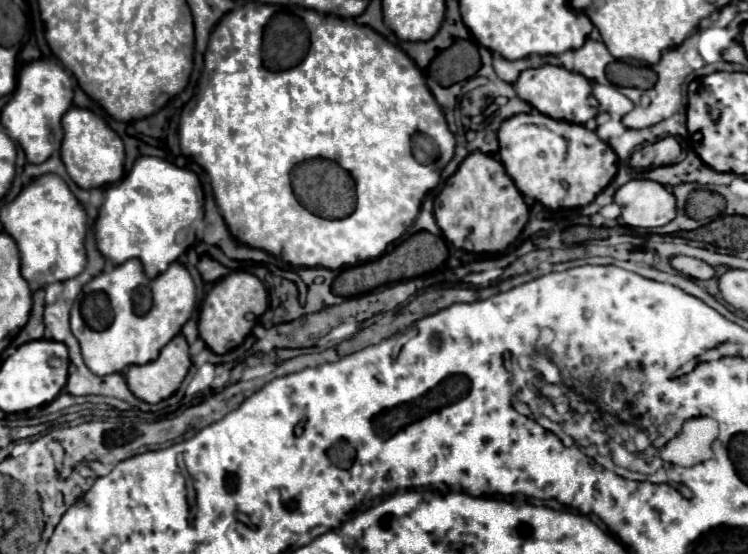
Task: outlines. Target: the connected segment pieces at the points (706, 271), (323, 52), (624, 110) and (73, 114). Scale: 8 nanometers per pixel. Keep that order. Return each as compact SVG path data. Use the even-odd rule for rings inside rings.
M674 256L672 266L678 272L682 272L684 276L690 276L694 280L708 280L708 278L714 278L714 274L716 274L716 270L710 264L698 260L698 258L688 258L688 256Z
M246 2L240 8L228 12L214 27L204 57L204 71L199 80L198 94L194 94L186 102L186 106L182 108L182 118L180 118L180 148L182 148L182 154L194 158L196 164L200 164L208 172L218 210L224 216L232 236L238 242L248 244L252 248L266 250L268 254L274 254L274 256L282 258L284 262L288 262L292 266L308 266L308 268L324 266L324 268L336 270L336 268L342 268L342 266L354 266L358 262L378 258L386 250L388 244L392 244L394 240L398 240L406 232L406 228L418 216L418 210L420 210L420 204L422 204L422 198L426 196L426 192L439 184L440 170L454 156L455 136L449 130L446 118L440 112L440 108L438 108L434 96L430 94L430 90L428 90L428 86L424 82L424 76L416 68L416 64L398 46L392 46L380 34L376 36L376 32L370 30L370 27L355 24L351 20L339 18L338 16L318 14L314 10L300 10L300 8L298 8L298 14L292 14L292 12L286 12L286 10L280 10L274 16L272 14L274 14L274 6L260 4L260 2ZM312 28L314 28L314 34L312 34L312 46L310 46L308 30L312 30ZM264 66L271 71L284 70L284 72L266 72ZM290 70L300 70L300 78L292 78ZM310 158L334 160L352 174L355 183L356 207L348 218L324 220L320 216L314 216L294 196L292 184L290 184L290 170L298 162L304 162L304 160L310 160Z
M594 84L594 96L600 102L600 110L604 110L616 118L622 118L624 114L628 114L634 108L634 104L624 94L620 94L616 86Z
M72 106L62 118L62 162L70 178L80 188L100 188L104 184L114 184L124 174L124 144L120 136L94 112Z

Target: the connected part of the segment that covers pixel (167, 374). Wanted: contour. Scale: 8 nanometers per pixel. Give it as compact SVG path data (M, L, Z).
M182 334L172 338L154 362L144 366L130 366L126 382L132 394L148 404L158 404L172 396L190 370L188 342Z

